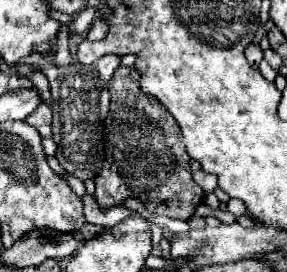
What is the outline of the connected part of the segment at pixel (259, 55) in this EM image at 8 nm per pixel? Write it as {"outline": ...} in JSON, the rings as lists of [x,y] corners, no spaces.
{"outline":[[[248,44],[246,46],[246,60],[248,60],[250,66],[258,68],[260,62],[262,62],[262,58],[264,58],[264,52],[262,52],[262,48],[258,44]]]}

